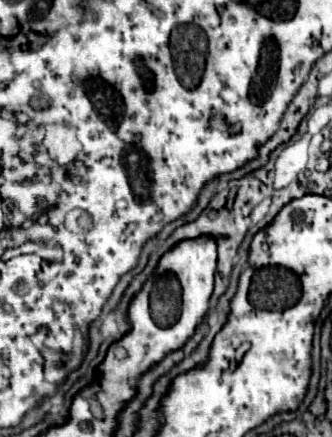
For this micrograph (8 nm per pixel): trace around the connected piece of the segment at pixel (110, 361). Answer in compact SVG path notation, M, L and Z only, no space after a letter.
M208 235L184 239L160 257L158 267L128 305L130 331L108 347L104 361L96 369L99 371L100 385L94 391L94 401L100 405L100 409L118 409L116 393L126 393L126 377L128 387L134 387L146 369L158 363L166 353L184 345L208 311L208 299L214 289L214 273L216 239Z

